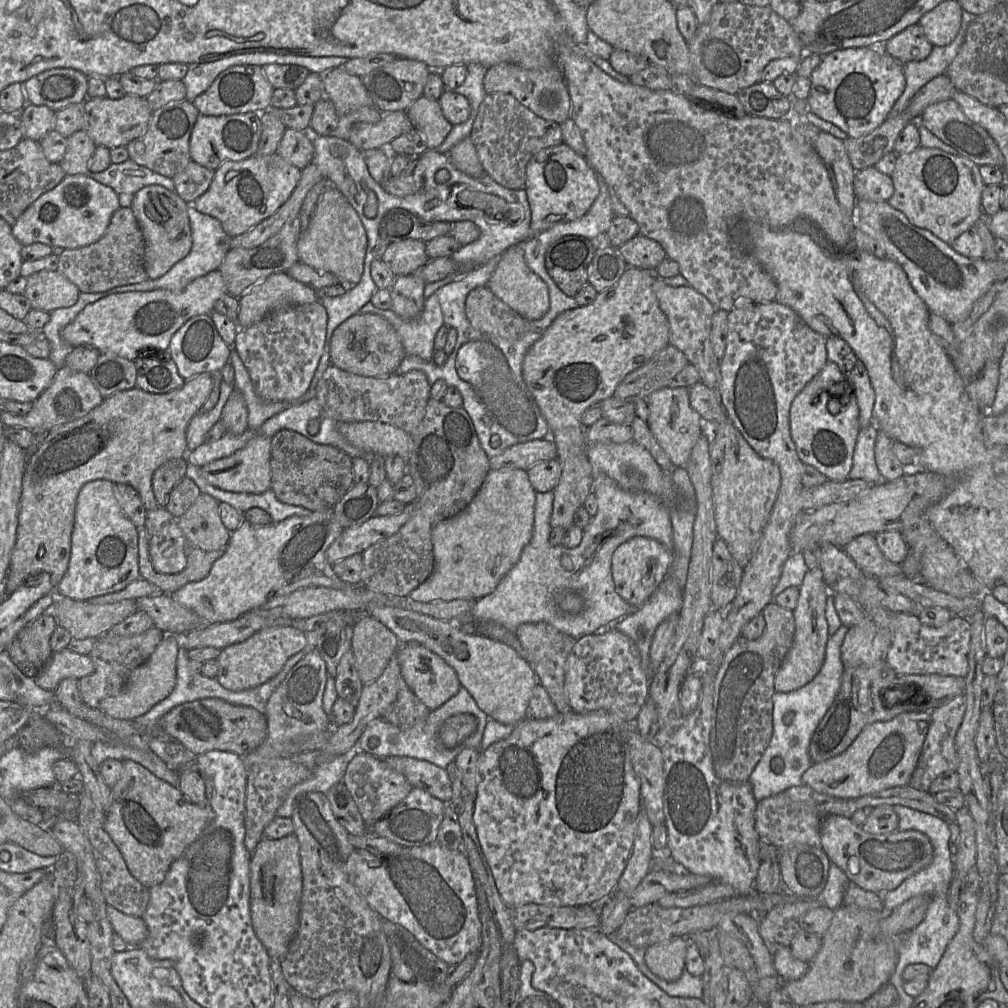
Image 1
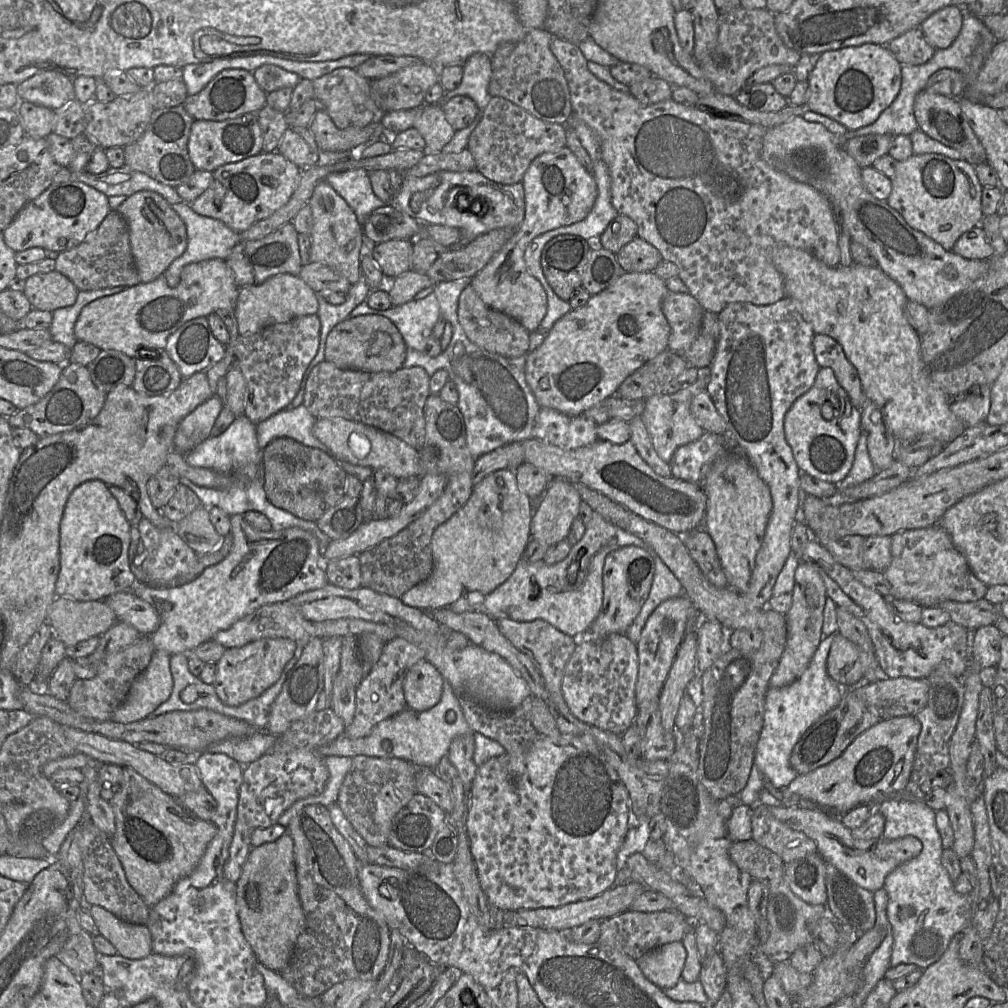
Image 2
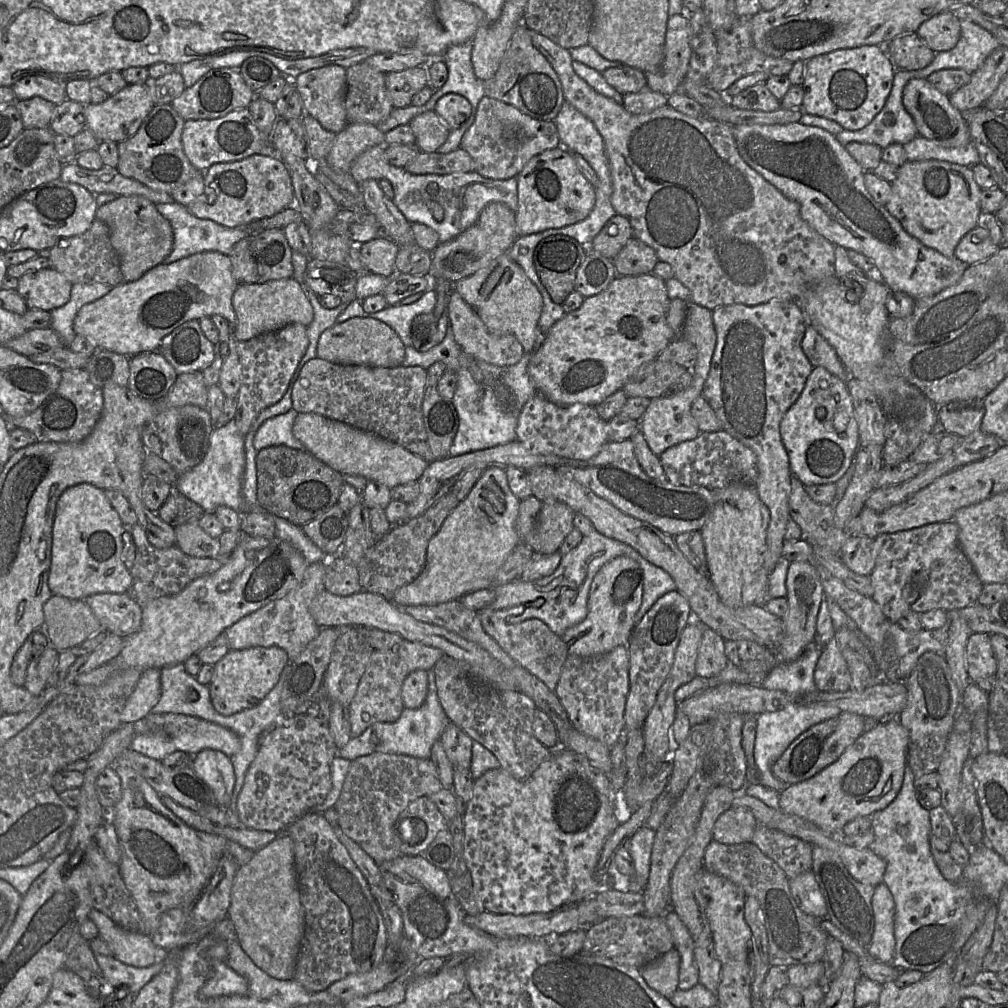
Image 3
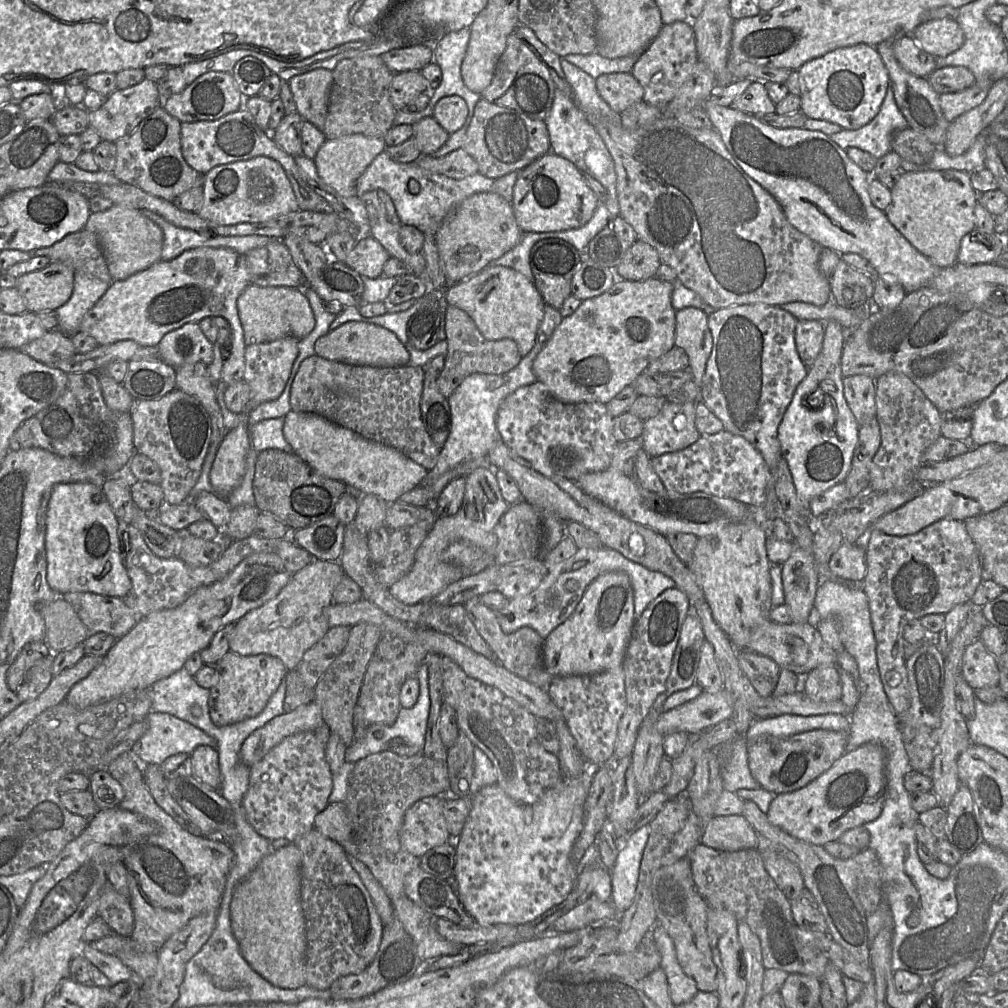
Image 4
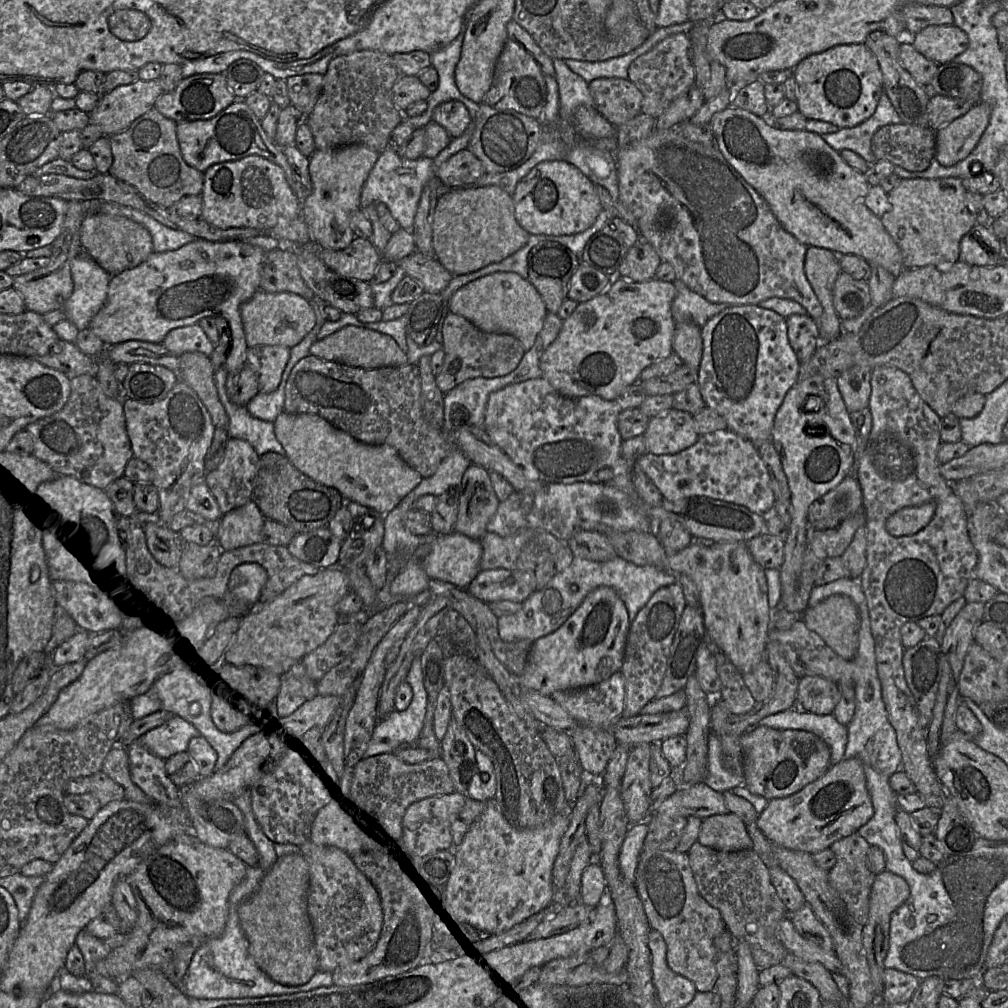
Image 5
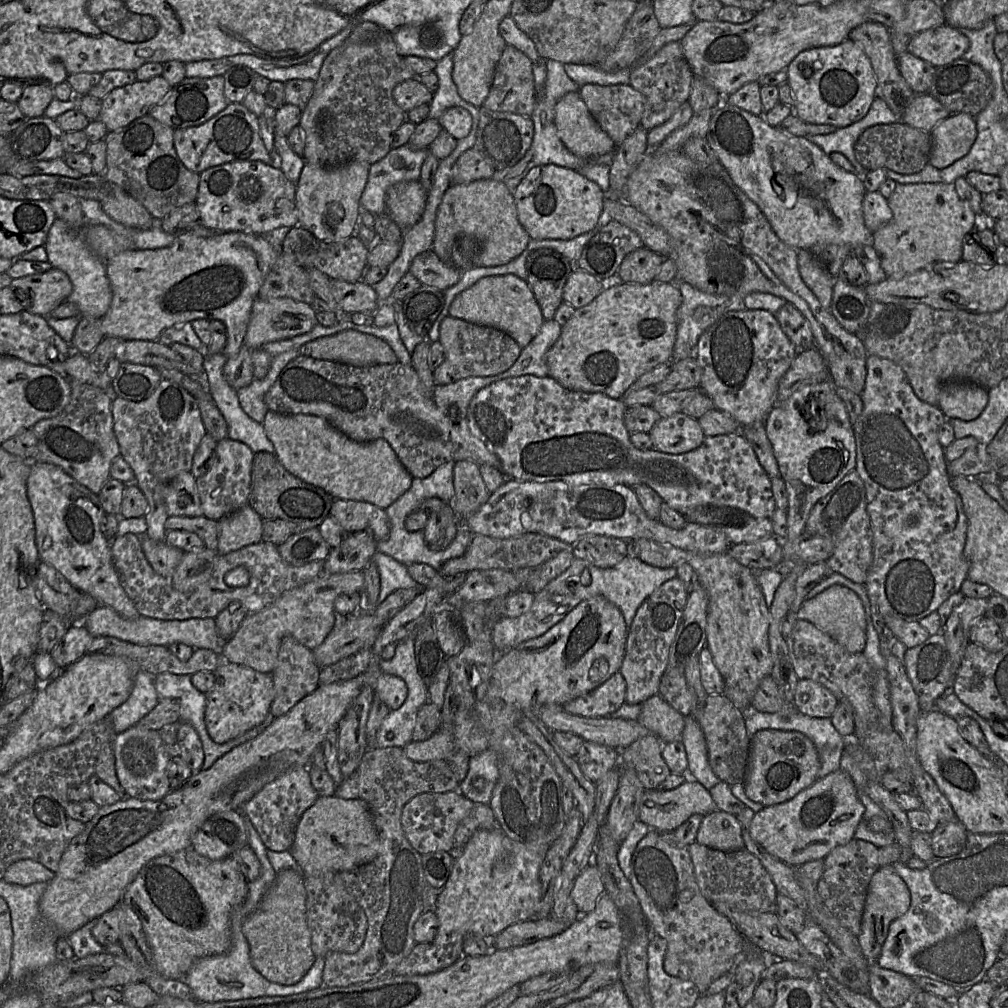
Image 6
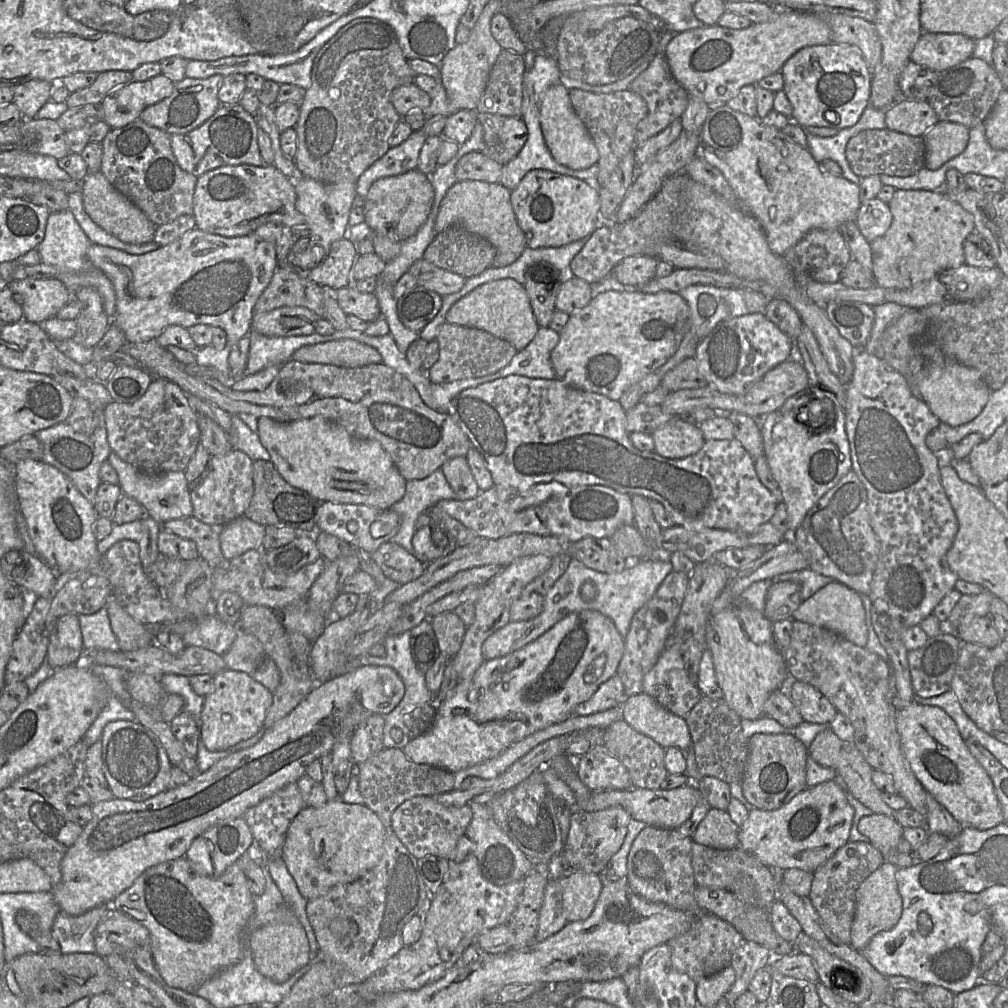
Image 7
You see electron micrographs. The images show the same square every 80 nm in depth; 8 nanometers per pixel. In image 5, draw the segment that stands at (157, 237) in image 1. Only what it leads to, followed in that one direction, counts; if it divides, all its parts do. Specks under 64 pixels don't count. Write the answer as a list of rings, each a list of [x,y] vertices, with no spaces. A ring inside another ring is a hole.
[[[87,214],[81,224],[80,243],[83,251],[110,276],[138,266],[153,253],[150,232],[143,225],[116,215]]]

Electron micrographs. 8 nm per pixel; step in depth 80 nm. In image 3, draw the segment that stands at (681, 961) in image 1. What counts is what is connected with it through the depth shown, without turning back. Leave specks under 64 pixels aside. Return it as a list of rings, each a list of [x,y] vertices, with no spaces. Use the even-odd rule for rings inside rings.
[[[672,947],[655,961],[643,966],[640,974],[650,988],[669,999],[678,987],[680,960],[678,950]]]

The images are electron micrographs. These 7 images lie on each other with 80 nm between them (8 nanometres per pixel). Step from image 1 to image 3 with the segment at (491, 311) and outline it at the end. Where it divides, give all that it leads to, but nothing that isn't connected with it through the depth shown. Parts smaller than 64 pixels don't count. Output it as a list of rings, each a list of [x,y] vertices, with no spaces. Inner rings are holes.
[[[454,291],[451,293],[447,304],[447,313],[454,339],[465,353],[497,366],[516,364],[525,354],[522,345],[514,335],[490,333],[476,311],[465,302],[459,293]]]

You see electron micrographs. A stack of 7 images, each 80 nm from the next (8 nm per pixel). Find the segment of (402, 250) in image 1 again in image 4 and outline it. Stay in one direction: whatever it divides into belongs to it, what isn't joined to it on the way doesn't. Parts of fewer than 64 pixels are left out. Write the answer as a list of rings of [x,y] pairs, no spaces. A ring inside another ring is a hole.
[[[365,235],[357,240],[344,263],[362,277],[378,278],[382,276],[383,266],[389,258],[389,253],[380,242],[371,235]]]

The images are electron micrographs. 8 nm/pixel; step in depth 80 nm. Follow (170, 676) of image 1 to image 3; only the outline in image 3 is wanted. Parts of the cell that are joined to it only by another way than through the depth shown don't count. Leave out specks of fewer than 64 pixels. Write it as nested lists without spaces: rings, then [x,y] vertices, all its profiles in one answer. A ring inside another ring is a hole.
[[[149,668],[142,672],[135,690],[129,697],[120,720],[122,724],[145,721],[161,697],[161,669]]]

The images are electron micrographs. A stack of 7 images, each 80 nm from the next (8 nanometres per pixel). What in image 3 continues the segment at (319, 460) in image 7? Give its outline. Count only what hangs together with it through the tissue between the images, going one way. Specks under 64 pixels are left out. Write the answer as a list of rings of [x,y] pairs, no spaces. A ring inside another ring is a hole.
[[[298,413],[292,433],[305,450],[334,470],[342,474],[360,475],[391,489],[419,480],[429,464],[399,444],[316,413]]]

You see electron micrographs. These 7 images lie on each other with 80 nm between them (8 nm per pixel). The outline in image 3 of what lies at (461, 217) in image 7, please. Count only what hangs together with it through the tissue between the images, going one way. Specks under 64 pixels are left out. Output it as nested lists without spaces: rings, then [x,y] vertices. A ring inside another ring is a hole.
[[[490,203],[481,211],[474,225],[436,247],[432,252],[429,277],[443,278],[456,283],[487,267],[497,257],[507,253],[517,238],[516,212],[503,203]]]

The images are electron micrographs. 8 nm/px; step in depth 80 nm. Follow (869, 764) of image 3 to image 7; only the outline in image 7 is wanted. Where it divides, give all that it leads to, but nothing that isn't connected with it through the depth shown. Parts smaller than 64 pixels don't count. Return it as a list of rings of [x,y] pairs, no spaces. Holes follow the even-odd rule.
[[[836,776],[805,788],[778,809],[750,810],[739,829],[738,847],[773,870],[799,868],[815,872],[849,841],[855,810],[846,794],[842,779]]]

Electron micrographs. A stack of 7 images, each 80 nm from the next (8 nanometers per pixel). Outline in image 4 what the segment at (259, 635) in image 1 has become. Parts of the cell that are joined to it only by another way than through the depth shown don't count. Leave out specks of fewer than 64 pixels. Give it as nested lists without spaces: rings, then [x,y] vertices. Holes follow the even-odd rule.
[[[228,652],[215,668],[217,681],[210,689],[208,704],[210,718],[216,726],[232,725],[257,716],[288,672],[282,660],[277,657],[267,654],[242,656],[233,652]]]

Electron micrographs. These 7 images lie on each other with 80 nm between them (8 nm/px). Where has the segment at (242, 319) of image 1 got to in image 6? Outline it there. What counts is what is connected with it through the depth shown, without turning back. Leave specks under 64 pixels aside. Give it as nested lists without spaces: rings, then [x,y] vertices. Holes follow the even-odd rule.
[[[291,298],[256,299],[250,316],[250,322],[244,338],[244,345],[251,349],[260,349],[269,342],[284,340],[309,333],[316,325],[318,310],[304,302]]]

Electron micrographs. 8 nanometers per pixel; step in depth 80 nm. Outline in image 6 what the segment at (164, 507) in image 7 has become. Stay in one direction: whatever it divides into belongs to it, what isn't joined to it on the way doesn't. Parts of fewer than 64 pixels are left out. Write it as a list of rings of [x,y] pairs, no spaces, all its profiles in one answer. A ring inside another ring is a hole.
[[[183,472],[167,484],[164,501],[169,517],[203,516],[196,480],[190,472]]]

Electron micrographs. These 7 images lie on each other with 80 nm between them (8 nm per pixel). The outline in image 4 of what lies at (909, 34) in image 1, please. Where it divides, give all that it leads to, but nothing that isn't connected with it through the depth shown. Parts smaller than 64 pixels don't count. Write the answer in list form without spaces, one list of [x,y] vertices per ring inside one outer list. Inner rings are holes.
[[[903,36],[892,43],[898,63],[908,72],[927,78],[936,69],[936,57],[925,52],[912,36]]]

